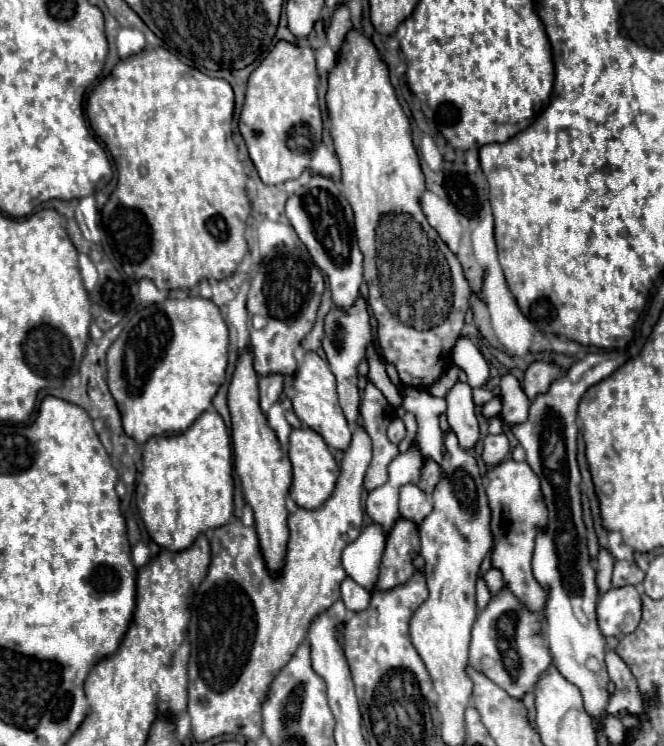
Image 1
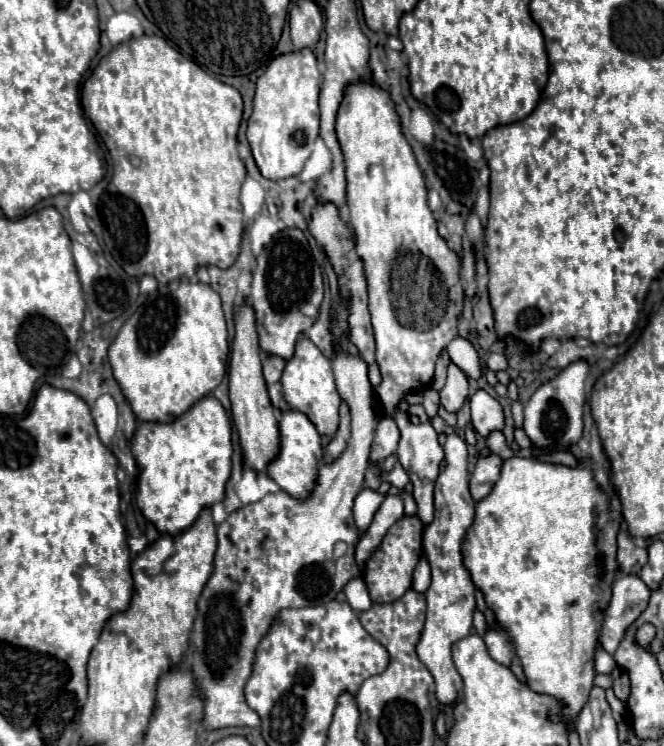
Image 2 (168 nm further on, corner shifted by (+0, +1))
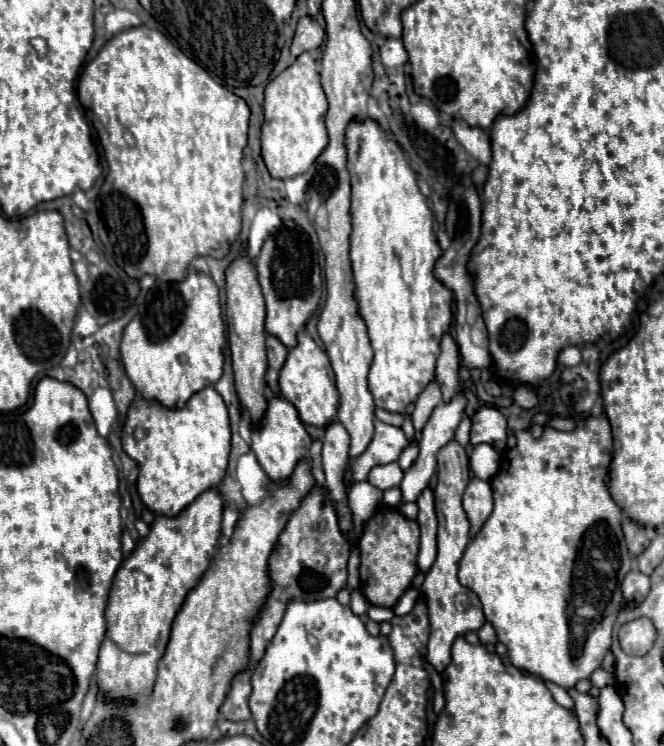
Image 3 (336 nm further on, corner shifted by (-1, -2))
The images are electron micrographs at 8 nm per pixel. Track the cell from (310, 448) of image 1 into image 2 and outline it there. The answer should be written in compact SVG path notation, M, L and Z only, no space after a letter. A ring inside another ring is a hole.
M289 410L281 414L279 434L281 434L281 452L269 464L267 474L279 484L281 490L291 494L293 498L307 498L309 490L313 490L313 486L317 484L319 458L323 458L321 436L313 426L313 422L303 412L297 412L297 410Z

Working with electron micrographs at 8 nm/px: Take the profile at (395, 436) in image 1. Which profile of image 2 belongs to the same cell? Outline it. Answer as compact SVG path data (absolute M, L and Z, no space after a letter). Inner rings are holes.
M391 416L379 418L371 448L371 462L383 462L389 454L397 450L397 442L399 442L399 428L395 420Z

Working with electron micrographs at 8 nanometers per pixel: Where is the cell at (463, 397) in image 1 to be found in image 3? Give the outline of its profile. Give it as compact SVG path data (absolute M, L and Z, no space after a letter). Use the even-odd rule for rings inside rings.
M446 333L440 341L440 357L436 363L436 383L442 389L444 401L450 401L458 389L458 369L460 369L458 345L450 337L450 333Z

